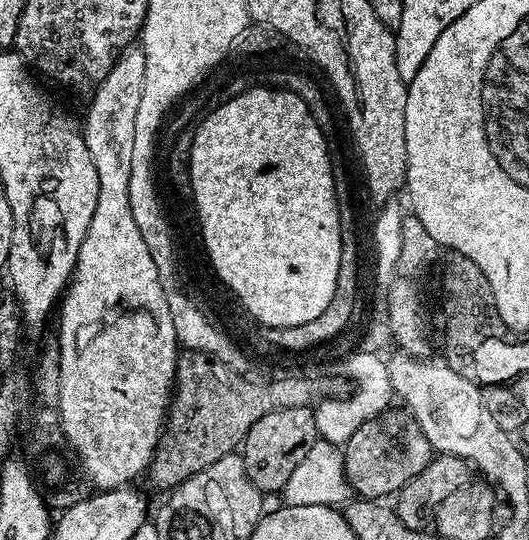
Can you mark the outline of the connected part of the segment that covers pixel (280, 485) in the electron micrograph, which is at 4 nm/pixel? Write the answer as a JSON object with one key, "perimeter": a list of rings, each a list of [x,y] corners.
{"perimeter":[[[310,405],[280,408],[259,418],[248,430],[241,444],[241,455],[247,476],[262,494],[280,493],[285,488],[291,471],[303,462],[304,455],[319,438],[316,430],[316,413]]]}

